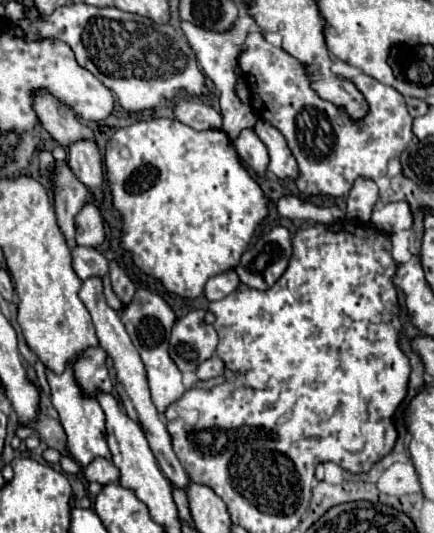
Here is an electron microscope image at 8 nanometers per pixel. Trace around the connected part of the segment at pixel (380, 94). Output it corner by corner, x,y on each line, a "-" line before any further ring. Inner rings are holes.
258,31
250,33
246,37
246,51
240,53
238,63
250,85
254,113
284,133
298,161
300,177
296,179
296,187
300,193
342,197
352,189
356,177
378,179
386,175
388,163
400,155
414,137
412,117
404,97
364,73
350,77
368,103
366,115
354,121
346,111
314,93
306,65
286,53
281,44
278,33
266,33
266,39

